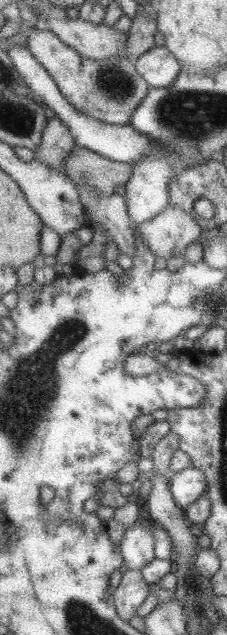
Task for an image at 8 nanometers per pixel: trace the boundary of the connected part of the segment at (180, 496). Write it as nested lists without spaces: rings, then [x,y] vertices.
[[[192,466],[172,473],[168,486],[171,497],[181,508],[192,504],[205,492],[207,487],[202,471]]]

